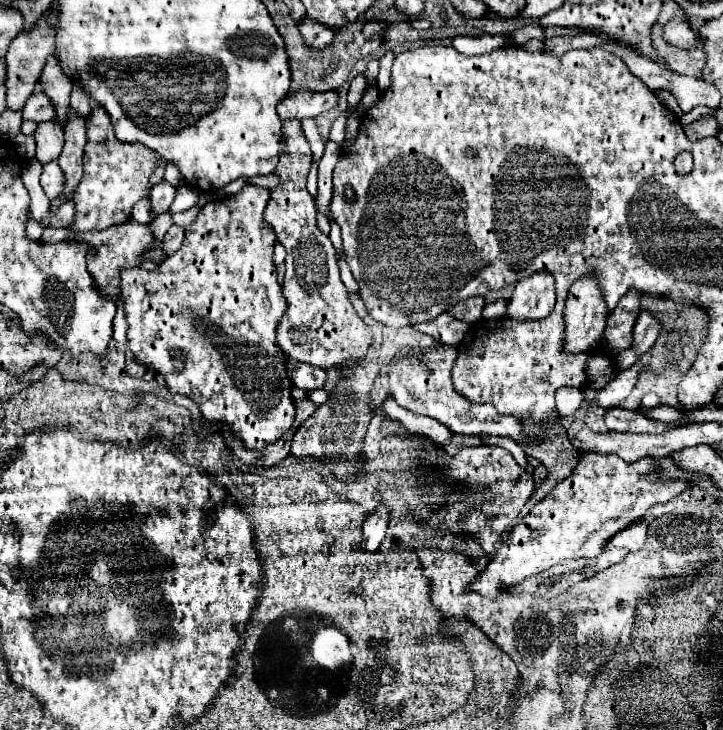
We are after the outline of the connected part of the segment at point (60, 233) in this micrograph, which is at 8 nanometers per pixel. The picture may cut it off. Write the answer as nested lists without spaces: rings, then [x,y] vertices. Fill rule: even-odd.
[[[45,228],[41,236],[41,241],[49,244],[55,244],[64,241],[73,234],[69,228]]]

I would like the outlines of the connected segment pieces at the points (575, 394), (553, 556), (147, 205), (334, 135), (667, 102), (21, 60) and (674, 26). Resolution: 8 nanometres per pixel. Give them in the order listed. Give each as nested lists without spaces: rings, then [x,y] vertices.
[[[561,387],[561,389],[557,389],[557,411],[559,411],[561,417],[573,415],[583,401],[585,401],[583,389],[577,389],[577,387]]]
[[[583,455],[573,475],[561,481],[551,495],[537,503],[509,533],[509,539],[501,543],[497,555],[469,585],[469,591],[495,597],[499,591],[535,577],[563,559],[597,557],[615,533],[629,527],[629,523],[635,523],[649,507],[667,503],[689,489],[689,483],[661,481],[655,475],[659,473],[653,471],[653,459],[643,459],[637,465],[625,465],[613,455]]]
[[[150,196],[143,197],[143,201],[139,201],[135,207],[133,207],[133,213],[131,217],[137,221],[137,223],[149,223],[153,217],[151,217],[151,201]]]
[[[349,111],[341,113],[339,117],[335,119],[335,123],[333,123],[333,127],[331,127],[331,133],[329,133],[329,141],[333,141],[333,143],[343,143],[343,139],[345,139],[347,113],[349,113]]]
[[[659,89],[659,91],[653,91],[653,93],[657,93],[657,99],[661,99],[661,103],[663,103],[671,113],[675,113],[677,117],[681,117],[681,115],[683,115],[683,111],[681,111],[681,109],[679,109],[679,105],[677,105],[677,99],[675,99],[669,91]]]
[[[43,15],[35,29],[29,33],[21,33],[17,35],[7,51],[7,109],[11,111],[21,111],[27,97],[33,93],[35,83],[39,79],[39,73],[45,65],[45,59],[55,53],[55,31],[51,27],[53,23],[49,23],[47,15]]]
[[[671,17],[671,21],[665,23],[663,27],[663,41],[675,49],[697,49],[701,43],[701,35],[689,27],[685,19]]]

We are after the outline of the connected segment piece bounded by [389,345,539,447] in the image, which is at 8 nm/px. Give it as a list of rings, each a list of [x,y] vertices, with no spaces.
[[[439,345],[437,349],[429,349],[427,355],[397,355],[391,363],[391,373],[389,373],[389,385],[393,391],[393,399],[407,411],[417,413],[417,415],[427,415],[445,427],[449,427],[453,433],[461,435],[501,435],[513,439],[517,445],[523,447],[533,447],[539,443],[539,437],[529,435],[523,431],[523,423],[517,417],[501,415],[493,405],[477,405],[471,401],[465,401],[455,389],[451,381],[451,367],[457,357],[457,347],[449,345]]]

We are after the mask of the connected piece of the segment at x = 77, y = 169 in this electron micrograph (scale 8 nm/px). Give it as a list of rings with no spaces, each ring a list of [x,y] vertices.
[[[69,111],[69,121],[65,127],[65,147],[59,157],[59,165],[65,173],[65,189],[61,197],[71,199],[83,175],[83,154],[85,147],[85,119],[73,115]]]

